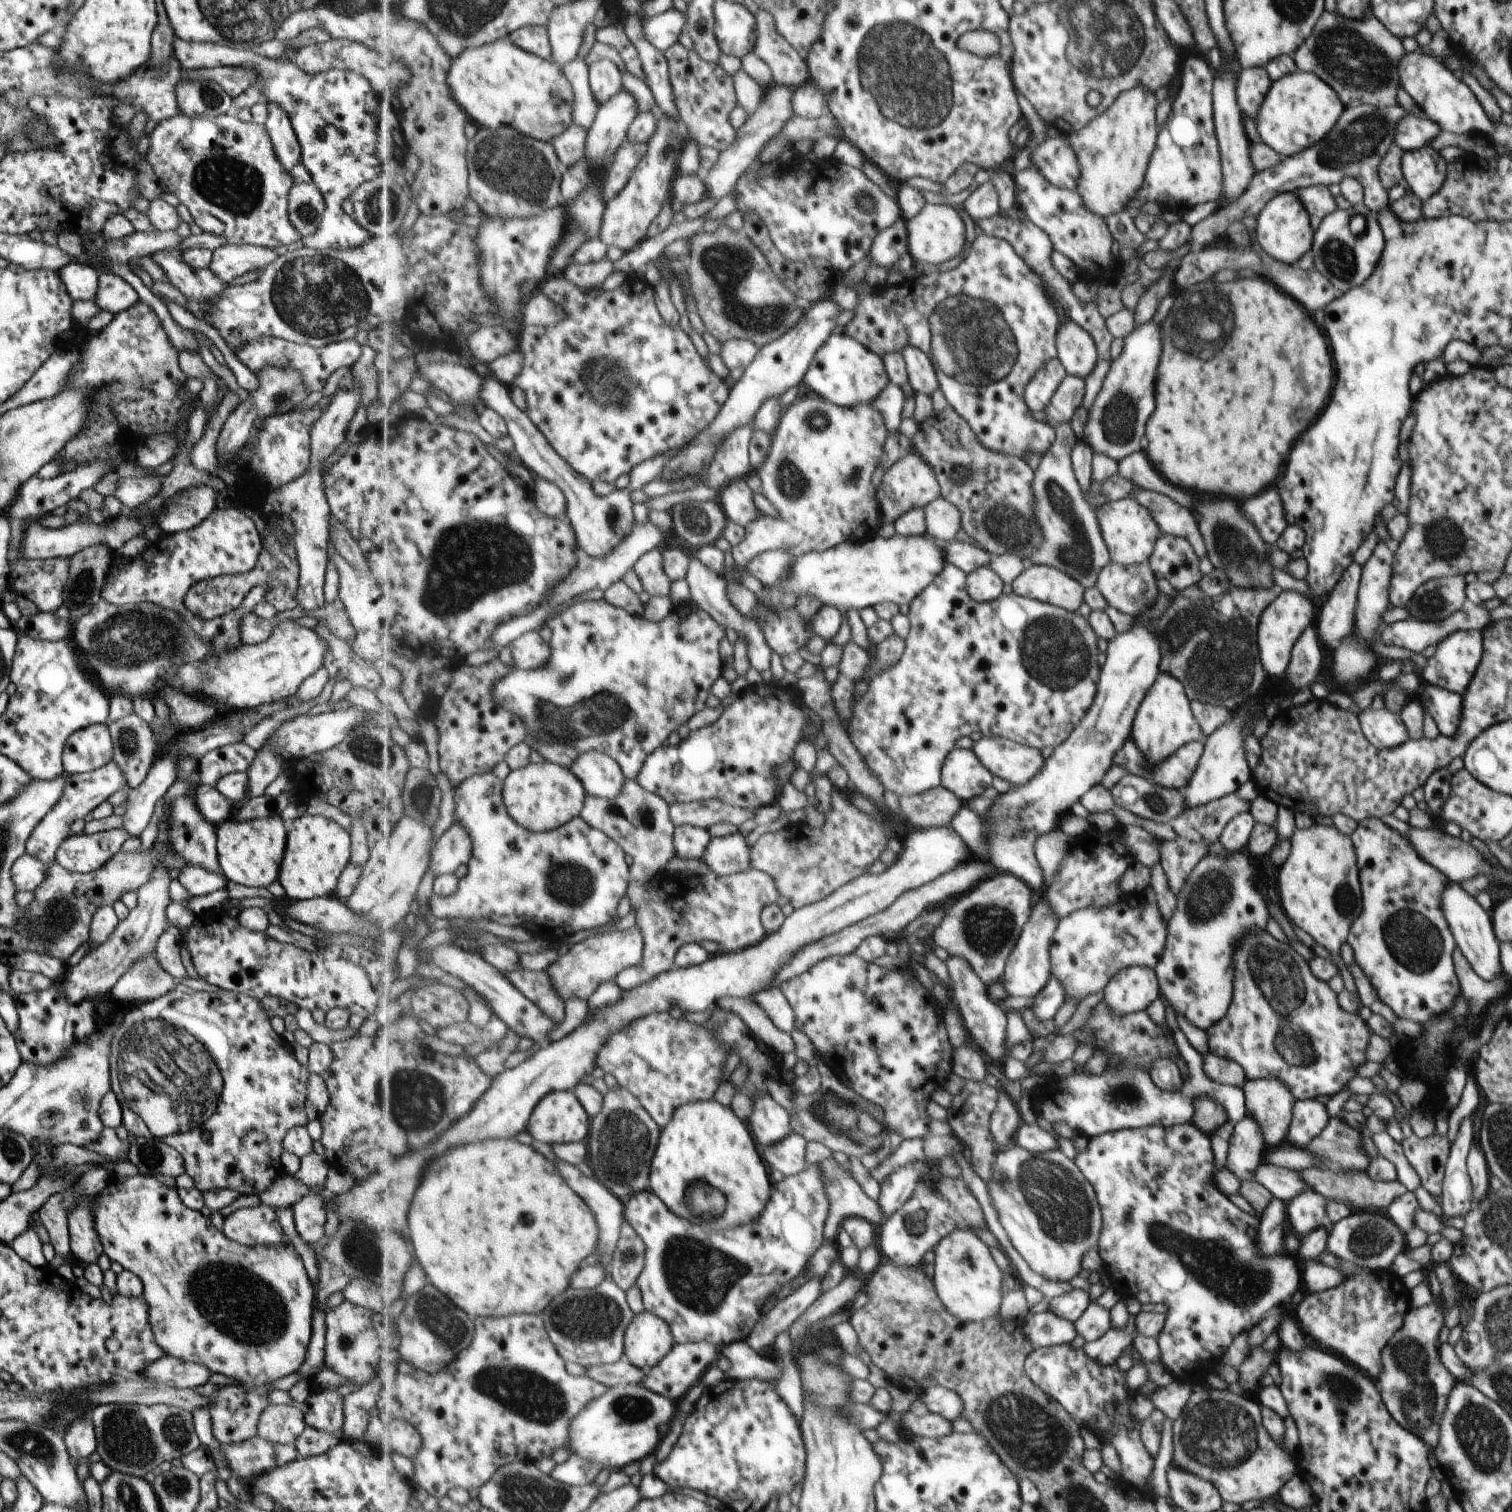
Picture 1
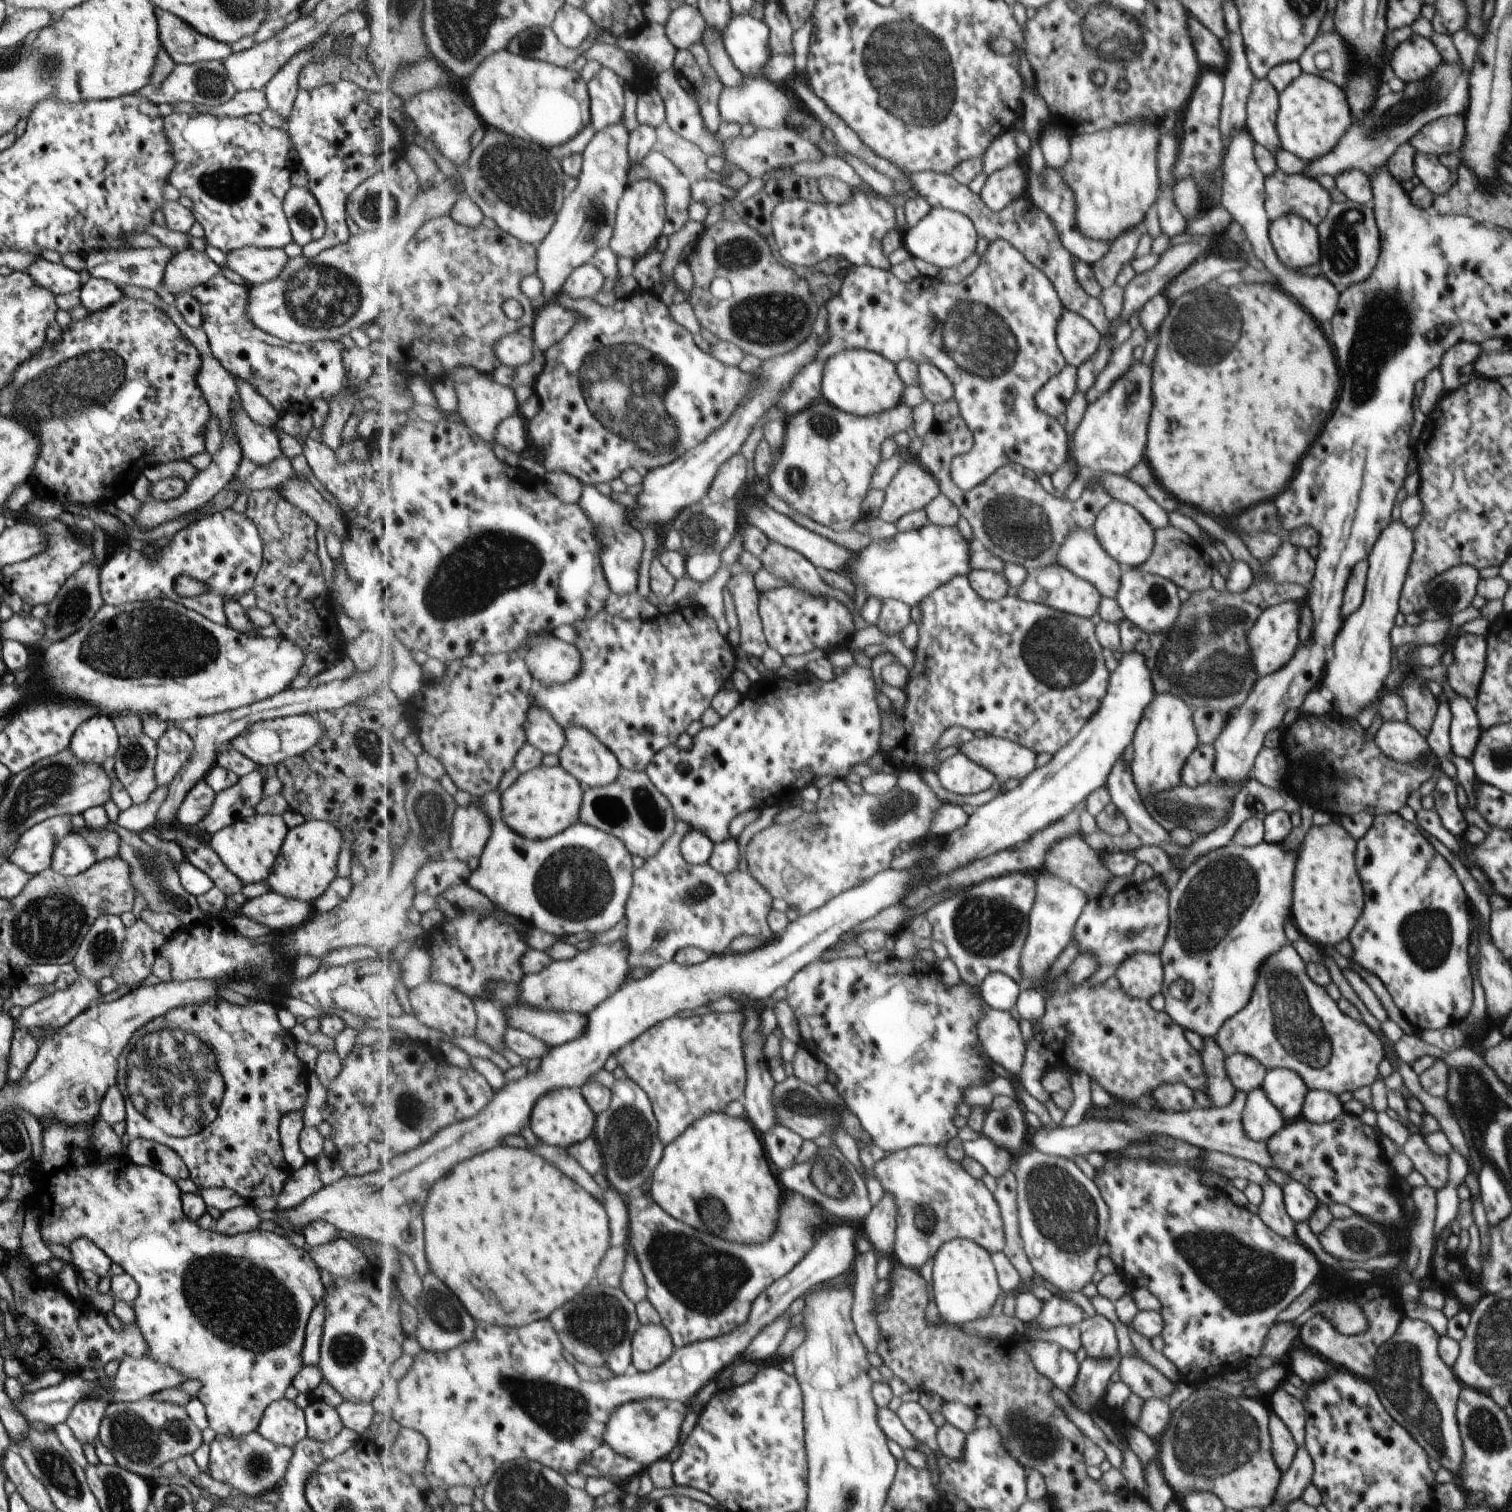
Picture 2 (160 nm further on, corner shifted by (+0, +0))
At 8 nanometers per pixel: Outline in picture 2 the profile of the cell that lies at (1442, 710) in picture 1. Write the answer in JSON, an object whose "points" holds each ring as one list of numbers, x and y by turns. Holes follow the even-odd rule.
{"points":[[1457,696,1447,701,1451,711,1449,727,1450,752,1470,761,1481,732,1475,707,1465,697]]}

